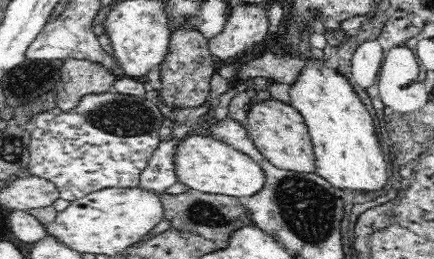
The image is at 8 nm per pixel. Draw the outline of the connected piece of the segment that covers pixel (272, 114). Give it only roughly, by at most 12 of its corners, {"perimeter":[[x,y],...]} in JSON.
{"perimeter":[[270,98],[252,105],[250,140],[274,166],[316,172],[302,114]]}

